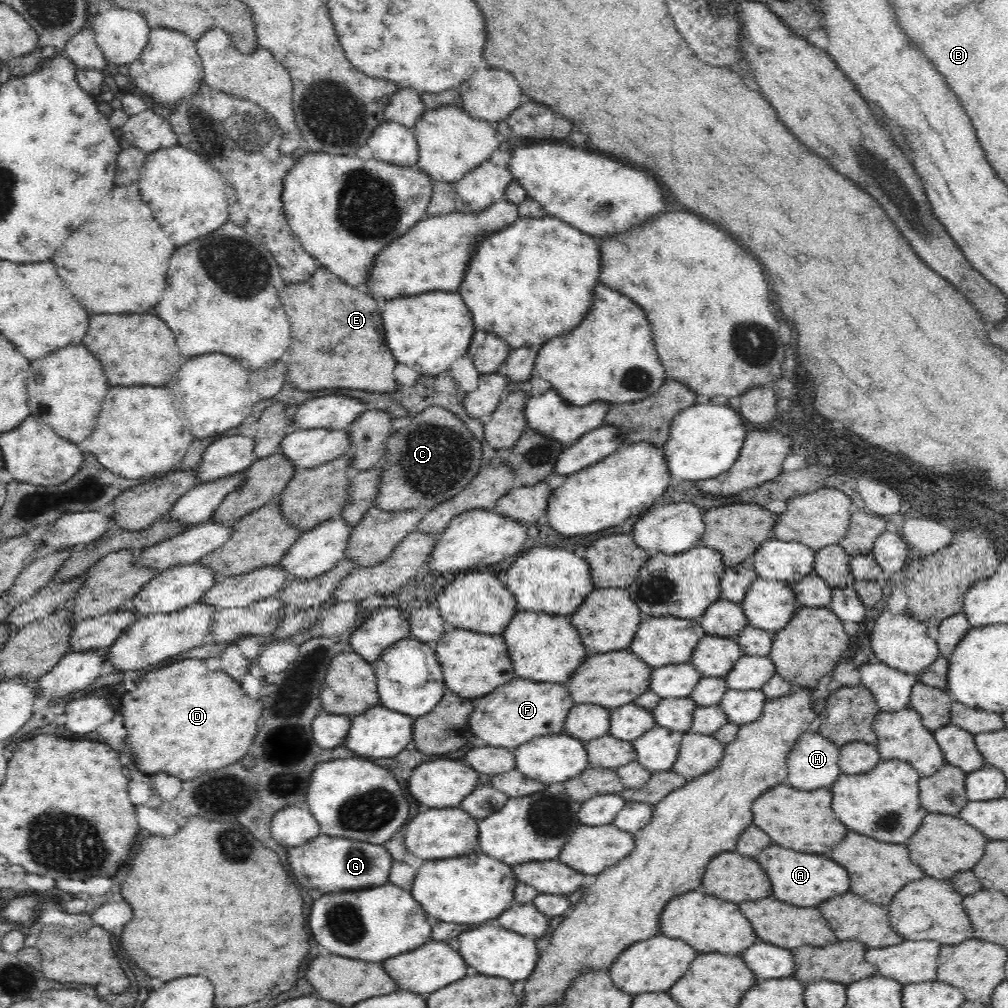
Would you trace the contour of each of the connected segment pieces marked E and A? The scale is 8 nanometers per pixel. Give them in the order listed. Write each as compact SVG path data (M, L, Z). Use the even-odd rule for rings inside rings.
M319 266L312 276L304 282L290 284L280 290L280 298L288 320L292 324L292 340L288 352L282 360L288 366L288 380L298 390L320 390L320 388L356 388L356 390L370 390L370 392L389 392L394 394L397 389L394 368L396 360L386 346L386 338L380 332L382 318L374 298L368 294L358 292L339 276Z
M768 846L764 852L754 854L752 858L768 874L768 878L772 882L774 896L782 902L788 902L788 904L794 902L796 906L806 906L806 904L816 906L834 894L846 892L850 886L848 872L840 864L836 864L824 856L802 854L802 852L794 852L790 848L780 848L780 846Z

